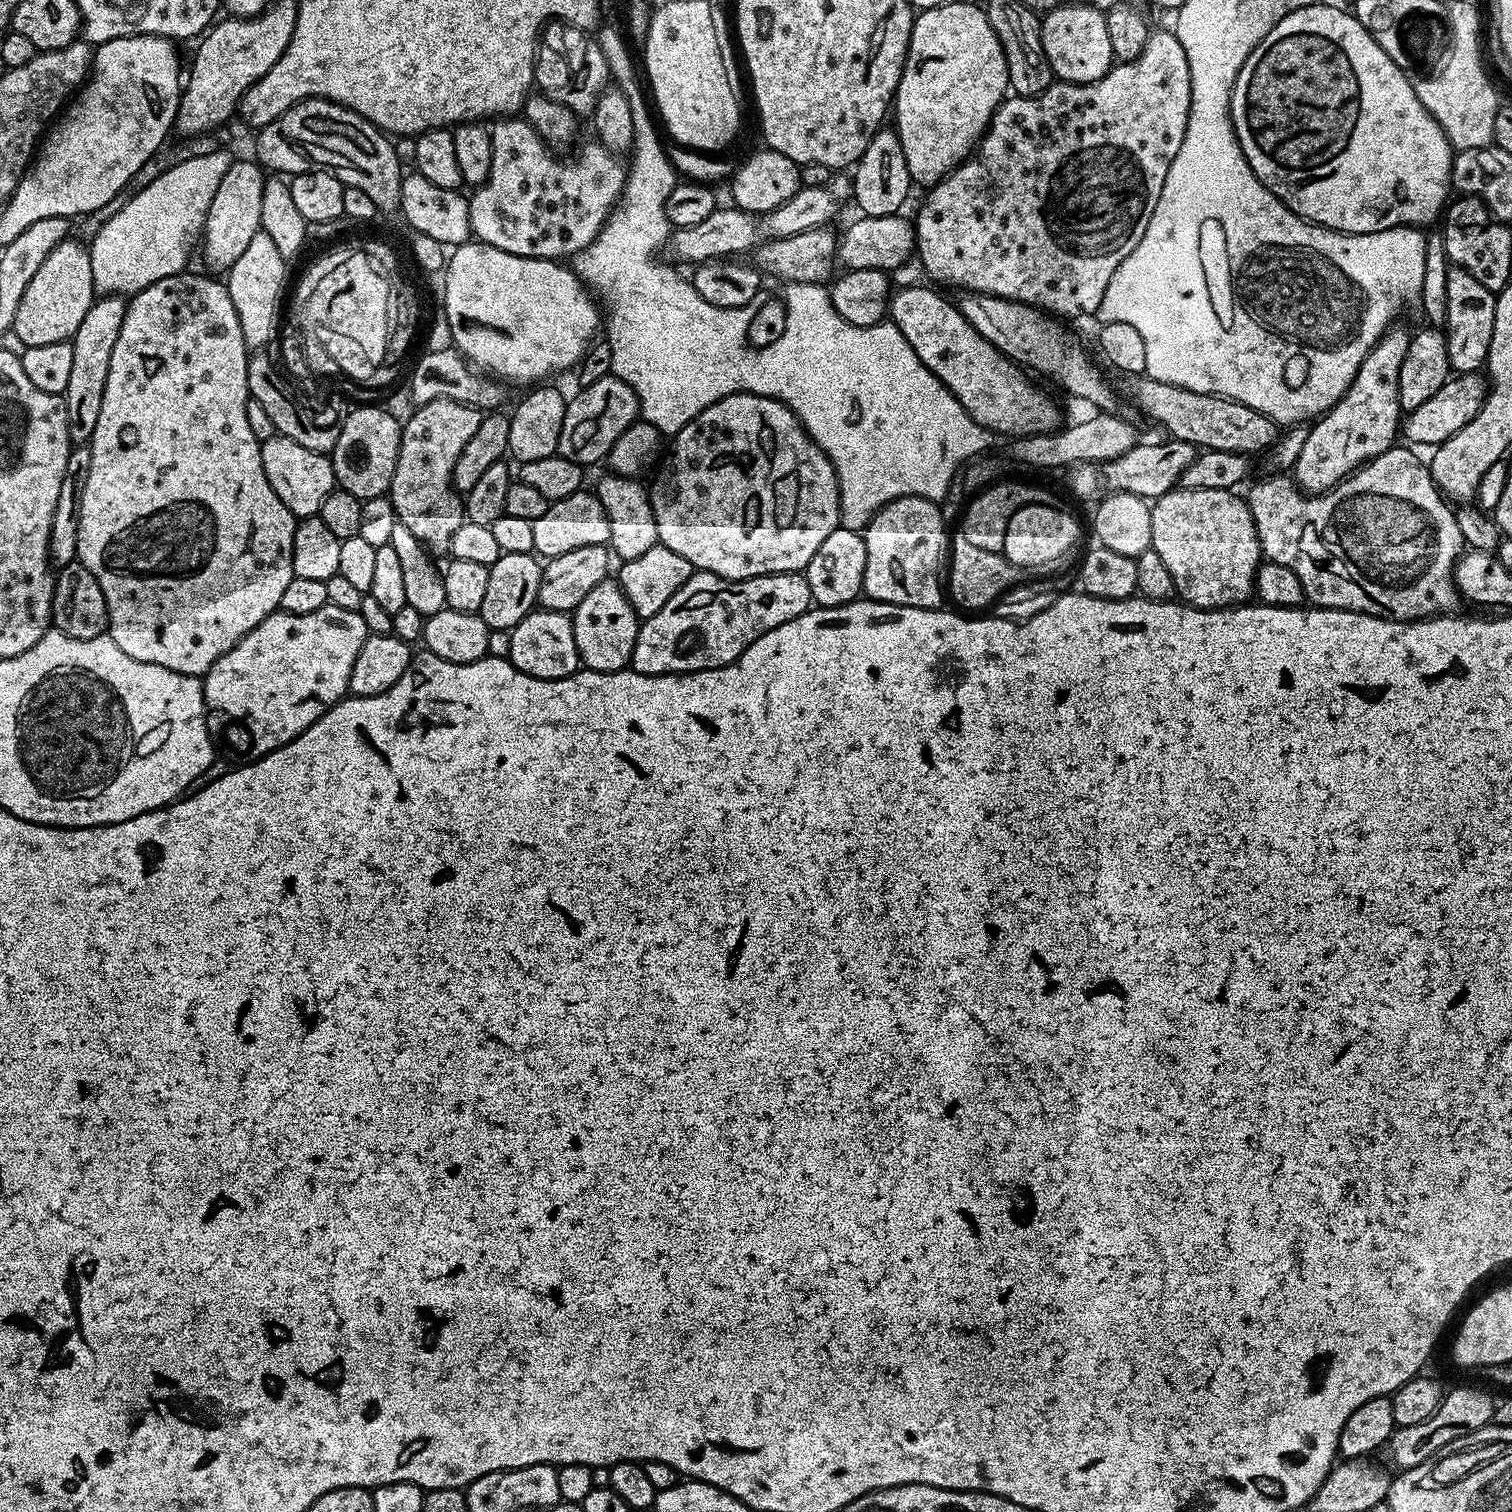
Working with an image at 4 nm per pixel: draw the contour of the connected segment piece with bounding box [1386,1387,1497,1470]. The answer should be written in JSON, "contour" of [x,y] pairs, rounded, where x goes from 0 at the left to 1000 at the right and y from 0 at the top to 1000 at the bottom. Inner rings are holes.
{"contour":[[[958,918],[955,921],[951,933],[943,940],[938,940],[938,943],[924,944],[921,948],[920,952],[917,956],[917,960],[921,962],[921,966],[924,968],[924,972],[935,971],[943,967],[954,956],[962,954],[962,951],[968,950],[987,941],[989,936],[990,927],[987,926],[987,921],[979,918]],[[979,918],[979,919],[979,919]],[[984,920],[984,921],[981,921]]]}

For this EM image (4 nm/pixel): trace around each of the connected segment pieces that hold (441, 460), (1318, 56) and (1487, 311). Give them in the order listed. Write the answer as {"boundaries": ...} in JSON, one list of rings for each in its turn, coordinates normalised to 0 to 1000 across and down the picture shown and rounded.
{"boundaries":[[[[300,265],[282,266],[274,272],[270,278],[267,278],[265,284],[263,308],[261,308],[258,330],[263,346],[269,348],[284,366],[296,366],[300,353],[303,353],[303,348],[308,345],[307,331],[299,321],[300,308],[303,300],[308,298],[308,292],[316,287],[319,272]]],[[[868,1],[866,4],[859,5],[855,8],[851,9],[849,12],[840,20],[840,22],[837,22],[837,25],[835,25],[835,28],[832,28],[832,30],[827,36],[827,38],[824,38],[824,41],[821,44],[821,46],[819,49],[819,52],[816,54],[816,60],[815,60],[815,83],[817,87],[819,94],[821,97],[821,102],[824,104],[824,107],[827,107],[827,112],[829,112],[829,115],[836,122],[839,124],[843,129],[844,129],[849,135],[854,140],[858,140],[862,146],[869,148],[874,148],[876,151],[882,151],[883,153],[895,153],[896,155],[906,155],[911,152],[919,152],[920,151],[928,151],[929,149],[942,149],[942,148],[947,148],[953,145],[954,141],[956,140],[956,136],[958,134],[959,125],[960,124],[960,104],[962,99],[959,93],[957,93],[956,89],[952,85],[951,81],[943,71],[940,70],[940,67],[938,66],[938,62],[936,62],[936,57],[933,52],[931,53],[932,48],[928,45],[925,45],[919,38],[919,36],[917,36],[917,33],[914,33],[914,30],[911,30],[911,28],[909,28],[909,25],[901,17],[901,15],[898,15],[898,12],[894,7],[888,8],[886,5],[883,5],[881,3],[873,3]]],[[[960,176],[956,184],[956,214],[958,223],[958,243],[961,247],[978,247],[984,240],[985,221],[988,221],[988,205],[990,194],[983,192],[975,181]]]]}

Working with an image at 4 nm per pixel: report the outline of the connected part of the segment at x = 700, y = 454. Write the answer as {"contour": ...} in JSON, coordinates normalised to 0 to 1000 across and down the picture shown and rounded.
{"contour":[[[487,259],[464,271],[464,274],[462,274],[452,284],[444,289],[443,294],[444,297],[442,299],[441,297],[436,308],[437,313],[430,319],[433,345],[435,348],[436,359],[446,364],[446,366],[451,366],[451,369],[454,369],[454,372],[456,372],[458,376],[471,378],[479,384],[495,384],[499,381],[518,378],[531,379],[536,369],[538,369],[541,364],[541,361],[544,361],[544,358],[549,356],[550,351],[556,349],[556,322],[550,306],[548,306],[547,300],[534,289],[534,286],[529,281],[529,277],[517,265],[499,262],[495,259]]]}

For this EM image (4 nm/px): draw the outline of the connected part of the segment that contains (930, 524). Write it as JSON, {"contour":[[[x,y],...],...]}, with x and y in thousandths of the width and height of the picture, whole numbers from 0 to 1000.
{"contour":[[[597,328],[593,331],[589,331],[585,336],[583,336],[577,345],[574,346],[574,349],[571,350],[570,354],[573,358],[573,380],[571,380],[571,394],[575,397],[580,397],[584,399],[593,399],[594,401],[602,401],[603,402],[618,402],[621,403],[624,397],[626,397],[626,392],[623,388],[623,373],[622,376],[622,370],[625,370],[626,363],[628,360],[628,353],[624,353],[624,341],[622,339],[622,334],[618,331],[613,331],[609,328]]]}

